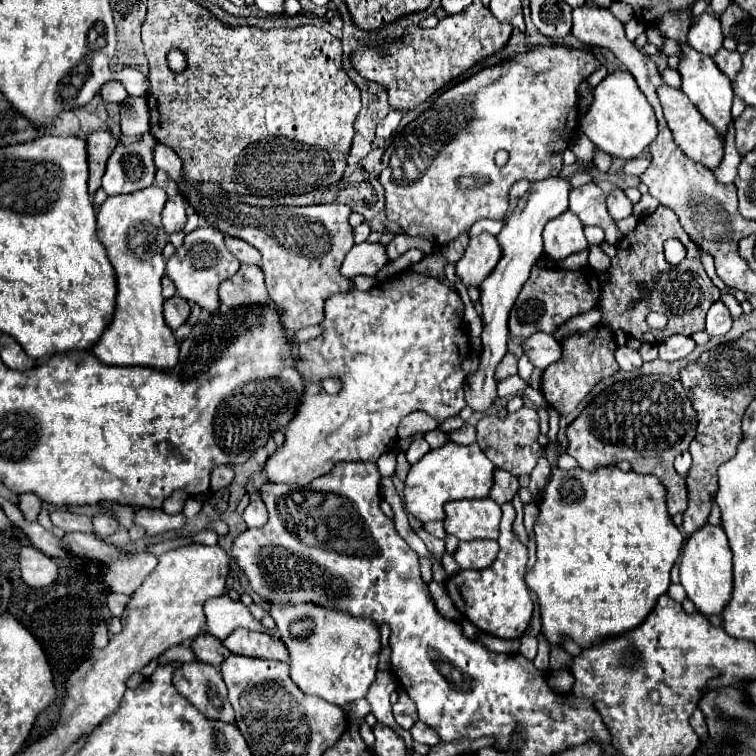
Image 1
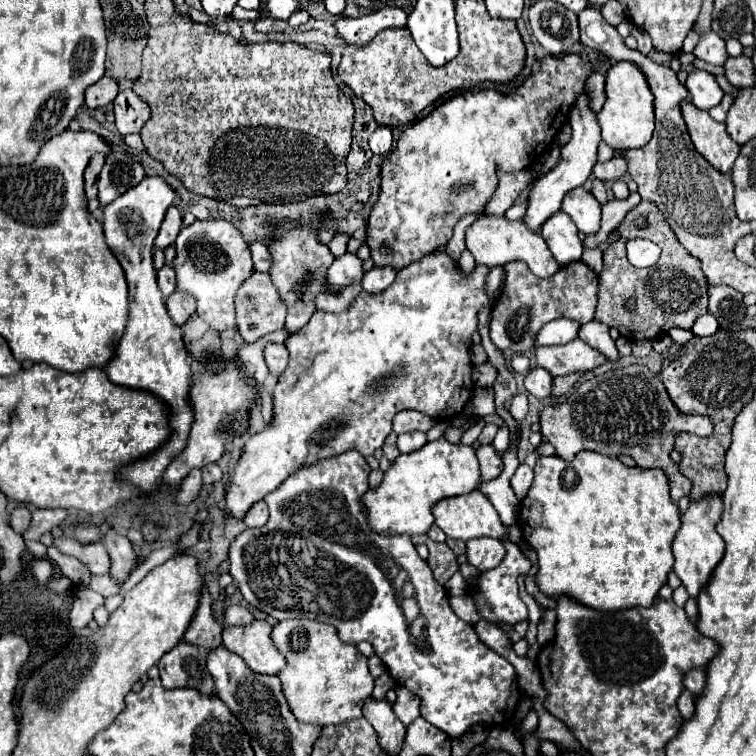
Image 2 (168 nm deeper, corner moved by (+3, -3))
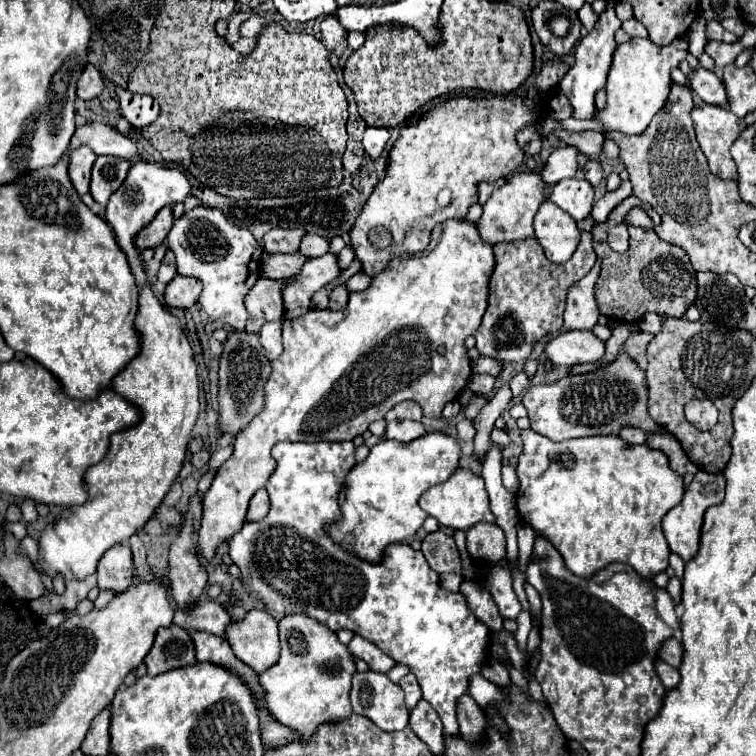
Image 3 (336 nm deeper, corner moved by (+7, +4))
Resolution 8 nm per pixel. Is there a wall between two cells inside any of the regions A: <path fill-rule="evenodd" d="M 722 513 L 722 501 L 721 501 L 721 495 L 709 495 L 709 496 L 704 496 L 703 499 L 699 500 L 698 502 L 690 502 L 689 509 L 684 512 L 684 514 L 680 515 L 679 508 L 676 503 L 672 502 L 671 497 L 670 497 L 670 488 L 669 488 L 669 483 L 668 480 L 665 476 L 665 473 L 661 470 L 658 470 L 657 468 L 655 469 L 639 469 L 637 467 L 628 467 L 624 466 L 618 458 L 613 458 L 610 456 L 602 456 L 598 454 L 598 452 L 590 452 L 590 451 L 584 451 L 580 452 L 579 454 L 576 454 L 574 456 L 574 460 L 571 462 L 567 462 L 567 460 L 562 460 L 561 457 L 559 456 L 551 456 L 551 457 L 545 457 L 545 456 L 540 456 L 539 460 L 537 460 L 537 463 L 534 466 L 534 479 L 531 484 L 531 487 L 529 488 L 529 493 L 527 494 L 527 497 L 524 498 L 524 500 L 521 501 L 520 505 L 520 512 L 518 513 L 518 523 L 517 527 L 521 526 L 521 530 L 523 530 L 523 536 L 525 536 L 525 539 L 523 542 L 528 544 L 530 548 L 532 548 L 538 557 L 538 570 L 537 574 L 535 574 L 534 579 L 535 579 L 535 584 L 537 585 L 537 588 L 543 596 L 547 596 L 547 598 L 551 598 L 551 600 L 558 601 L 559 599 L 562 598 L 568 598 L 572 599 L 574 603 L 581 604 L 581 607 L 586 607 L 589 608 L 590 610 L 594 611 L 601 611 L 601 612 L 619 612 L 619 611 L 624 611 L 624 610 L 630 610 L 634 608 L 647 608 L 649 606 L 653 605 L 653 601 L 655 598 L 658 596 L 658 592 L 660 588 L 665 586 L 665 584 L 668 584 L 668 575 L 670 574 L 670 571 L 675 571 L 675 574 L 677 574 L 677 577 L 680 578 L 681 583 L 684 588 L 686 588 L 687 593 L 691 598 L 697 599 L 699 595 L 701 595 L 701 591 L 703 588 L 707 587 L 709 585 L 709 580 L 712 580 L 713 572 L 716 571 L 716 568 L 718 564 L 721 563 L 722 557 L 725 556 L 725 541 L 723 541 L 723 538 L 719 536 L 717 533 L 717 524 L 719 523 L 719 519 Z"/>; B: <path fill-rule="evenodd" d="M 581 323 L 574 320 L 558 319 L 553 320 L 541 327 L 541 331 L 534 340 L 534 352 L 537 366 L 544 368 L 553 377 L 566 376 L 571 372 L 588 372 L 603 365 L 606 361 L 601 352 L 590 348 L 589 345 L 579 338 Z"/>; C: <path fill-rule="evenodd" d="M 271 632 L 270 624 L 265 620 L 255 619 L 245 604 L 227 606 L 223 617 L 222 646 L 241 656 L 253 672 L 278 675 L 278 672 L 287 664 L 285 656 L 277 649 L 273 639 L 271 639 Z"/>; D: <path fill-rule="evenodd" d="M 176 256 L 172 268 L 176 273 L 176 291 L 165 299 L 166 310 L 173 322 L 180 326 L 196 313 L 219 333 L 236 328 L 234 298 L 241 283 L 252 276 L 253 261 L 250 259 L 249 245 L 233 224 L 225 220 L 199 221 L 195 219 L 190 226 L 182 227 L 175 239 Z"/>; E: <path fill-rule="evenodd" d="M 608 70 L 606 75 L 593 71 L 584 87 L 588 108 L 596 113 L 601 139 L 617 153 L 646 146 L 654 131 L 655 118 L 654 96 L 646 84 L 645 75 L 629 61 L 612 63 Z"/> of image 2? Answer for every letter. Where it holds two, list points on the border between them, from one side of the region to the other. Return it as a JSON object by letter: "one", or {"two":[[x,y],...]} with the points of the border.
{"A":{"two":[[681,515],[679,526],[672,541],[671,548],[674,556],[672,570]]},"B":{"two":[[578,338],[576,337],[562,344],[534,347]]},"C":{"two":[[255,619],[246,625],[223,626]]},"D":{"two":[[176,291],[187,291],[193,296],[196,312]]},"E":{"two":[[606,75],[603,85],[605,98],[602,107],[596,113]]}}

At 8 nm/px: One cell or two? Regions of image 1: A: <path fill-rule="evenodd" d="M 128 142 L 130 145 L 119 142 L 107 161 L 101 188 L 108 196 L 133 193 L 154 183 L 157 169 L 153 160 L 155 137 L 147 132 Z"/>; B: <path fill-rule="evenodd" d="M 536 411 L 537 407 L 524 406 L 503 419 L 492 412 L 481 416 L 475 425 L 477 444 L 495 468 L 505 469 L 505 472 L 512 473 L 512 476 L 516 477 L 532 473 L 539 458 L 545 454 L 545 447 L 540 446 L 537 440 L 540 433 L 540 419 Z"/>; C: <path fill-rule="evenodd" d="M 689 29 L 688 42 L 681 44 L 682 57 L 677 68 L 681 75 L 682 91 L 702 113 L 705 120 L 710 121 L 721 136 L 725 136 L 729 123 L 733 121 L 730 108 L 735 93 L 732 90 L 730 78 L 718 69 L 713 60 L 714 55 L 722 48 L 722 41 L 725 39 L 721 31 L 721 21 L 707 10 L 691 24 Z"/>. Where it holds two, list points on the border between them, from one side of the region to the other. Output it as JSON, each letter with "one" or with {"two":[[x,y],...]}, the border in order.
{"A":"one","B":"one","C":{"two":[[686,44],[699,51],[712,58]]}}

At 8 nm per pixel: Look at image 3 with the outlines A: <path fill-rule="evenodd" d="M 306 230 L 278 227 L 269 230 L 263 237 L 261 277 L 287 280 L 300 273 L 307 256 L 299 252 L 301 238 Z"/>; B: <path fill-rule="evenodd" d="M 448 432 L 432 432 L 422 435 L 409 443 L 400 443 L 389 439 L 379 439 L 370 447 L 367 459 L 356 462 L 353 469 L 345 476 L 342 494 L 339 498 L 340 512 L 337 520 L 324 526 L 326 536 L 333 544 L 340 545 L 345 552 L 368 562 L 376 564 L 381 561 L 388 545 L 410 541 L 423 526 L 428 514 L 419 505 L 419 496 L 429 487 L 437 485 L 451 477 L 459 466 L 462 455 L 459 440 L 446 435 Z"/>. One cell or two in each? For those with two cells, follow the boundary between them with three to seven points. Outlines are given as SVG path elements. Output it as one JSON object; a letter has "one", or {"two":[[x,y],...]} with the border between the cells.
{"A":{"two":[[298,251],[292,253],[264,252]]},"B":"one"}

